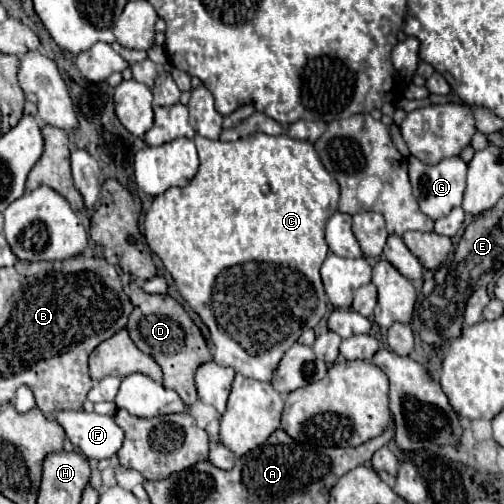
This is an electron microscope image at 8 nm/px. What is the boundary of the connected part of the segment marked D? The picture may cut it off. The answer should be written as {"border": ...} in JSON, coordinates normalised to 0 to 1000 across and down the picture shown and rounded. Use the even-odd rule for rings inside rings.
{"border":[[[260,558],[260,601],[264,617],[252,637],[252,657],[264,681],[276,696],[300,704],[319,724],[327,748],[323,764],[351,776],[371,804],[383,804],[391,796],[391,772],[383,756],[387,732],[419,712],[395,649],[379,637],[371,617],[355,601],[347,601],[331,585],[296,585],[268,558]]]}

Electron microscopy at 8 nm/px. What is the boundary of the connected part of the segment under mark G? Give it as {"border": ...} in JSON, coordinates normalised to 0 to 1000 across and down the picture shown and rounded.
{"border":[[[812,312],[812,359],[819,371],[819,387],[831,399],[835,419],[855,435],[871,435],[879,427],[887,427],[899,411],[915,407],[919,375],[923,375],[923,343],[927,343],[927,327],[915,312],[879,315],[863,327],[851,327],[823,312]]]}

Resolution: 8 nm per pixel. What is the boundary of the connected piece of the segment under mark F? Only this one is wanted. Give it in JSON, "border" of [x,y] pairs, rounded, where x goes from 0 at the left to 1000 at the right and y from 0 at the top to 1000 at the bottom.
{"border":[[[117,815],[109,831],[125,843],[149,891],[177,911],[220,911],[244,883],[244,851],[216,823],[188,815]]]}

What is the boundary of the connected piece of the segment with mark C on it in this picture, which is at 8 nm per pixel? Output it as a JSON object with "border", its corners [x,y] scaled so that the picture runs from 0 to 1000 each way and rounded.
{"border":[[[506,264],[470,280],[435,280],[435,276],[407,276],[399,268],[387,272],[387,288],[391,288],[391,304],[395,304],[395,339],[391,347],[379,355],[379,363],[363,375],[355,371],[339,371],[327,383],[312,387],[304,395],[300,415],[288,427],[288,474],[296,494],[323,518],[327,534],[339,542],[351,577],[359,581],[359,589],[379,605],[379,613],[399,629],[399,637],[415,649],[419,661],[419,681],[427,688],[423,712],[435,724],[458,724],[470,740],[498,748],[498,752],[514,752],[514,756],[534,756],[538,740],[550,732],[550,720],[558,716],[562,700],[593,673],[593,665],[601,661],[605,649],[629,649],[633,637],[645,629],[649,621],[649,585],[637,562],[637,522],[645,518],[653,490],[645,478],[645,446],[653,438],[653,431],[661,427],[661,419],[669,419],[669,399],[673,399],[673,367],[669,359],[645,339],[625,292],[613,280],[589,280],[577,276],[573,268],[526,268],[526,264]]]}

